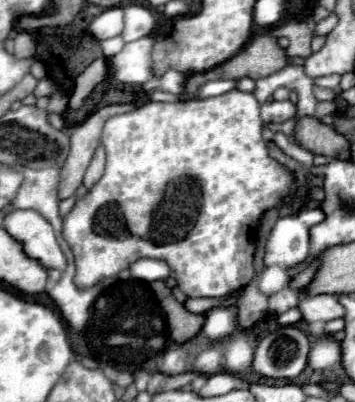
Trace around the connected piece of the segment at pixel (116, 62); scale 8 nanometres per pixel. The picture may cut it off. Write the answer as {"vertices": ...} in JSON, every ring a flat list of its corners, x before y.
{"vertices":[[142,37,138,41,130,41,124,49,110,59,116,69,120,83,142,85,154,77,152,73,152,41,154,37]]}

